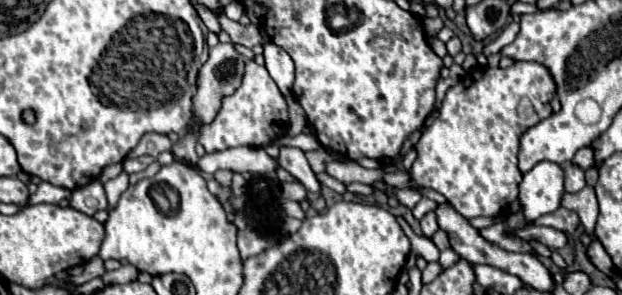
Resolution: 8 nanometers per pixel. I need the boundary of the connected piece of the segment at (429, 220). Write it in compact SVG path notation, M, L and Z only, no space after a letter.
M428 211L422 219L420 219L420 225L422 225L422 231L426 237L432 237L434 231L438 229L438 219L436 219L436 213L434 211Z

